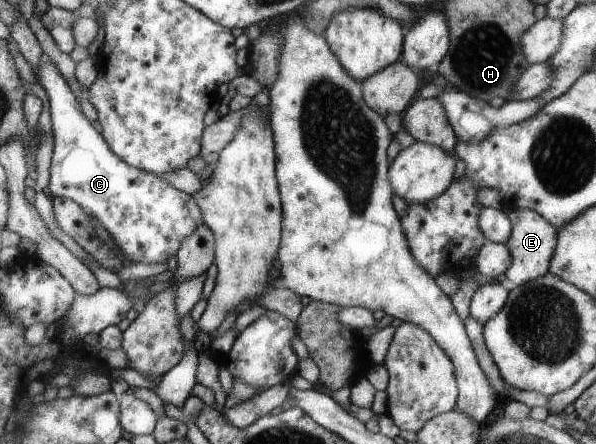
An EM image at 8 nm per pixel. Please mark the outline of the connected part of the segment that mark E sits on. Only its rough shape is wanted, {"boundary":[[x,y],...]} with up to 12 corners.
{"boundary":[[528,209],[508,212],[504,276],[518,286],[547,272],[556,228]]}

